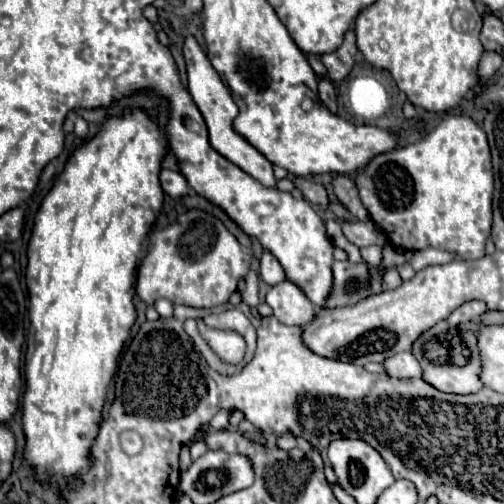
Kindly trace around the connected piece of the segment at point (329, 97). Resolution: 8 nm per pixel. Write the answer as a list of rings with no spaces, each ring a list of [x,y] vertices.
[[[320,77],[320,81],[318,81],[318,97],[332,113],[336,111],[336,91],[334,91],[334,85],[332,85],[332,81],[328,77]]]

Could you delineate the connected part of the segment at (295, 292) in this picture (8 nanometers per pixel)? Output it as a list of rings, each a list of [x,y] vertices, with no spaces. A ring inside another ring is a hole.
[[[282,281],[274,285],[268,295],[266,303],[272,307],[274,317],[284,325],[308,325],[316,317],[316,309],[312,301],[304,295],[304,291],[294,285],[292,281]]]

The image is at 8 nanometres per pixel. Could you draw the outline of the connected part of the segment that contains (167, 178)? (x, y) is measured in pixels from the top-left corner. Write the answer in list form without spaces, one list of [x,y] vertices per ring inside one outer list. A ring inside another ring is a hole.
[[[162,169],[162,171],[160,171],[160,183],[162,183],[162,189],[164,189],[170,197],[184,197],[184,195],[188,193],[188,183],[186,183],[184,175],[178,173],[178,171]]]

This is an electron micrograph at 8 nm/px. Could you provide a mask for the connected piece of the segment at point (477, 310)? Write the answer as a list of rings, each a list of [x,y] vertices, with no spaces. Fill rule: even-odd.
[[[468,301],[468,303],[464,303],[464,305],[460,305],[458,309],[452,311],[452,315],[448,317],[448,323],[452,323],[452,325],[468,323],[468,321],[472,321],[472,319],[482,317],[486,309],[488,309],[488,307],[486,307],[484,301]]]

